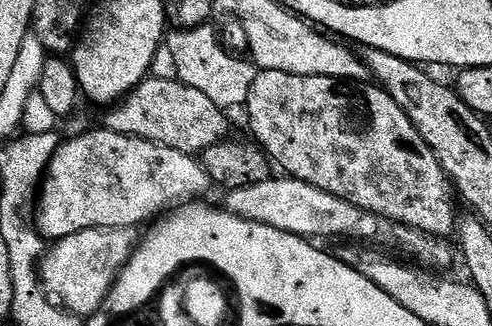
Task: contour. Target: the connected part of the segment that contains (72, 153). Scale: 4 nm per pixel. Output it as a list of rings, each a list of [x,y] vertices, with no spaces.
[[[105,129],[86,131],[83,135],[72,136],[67,143],[66,140],[59,142],[56,153],[46,166],[46,174],[42,176],[40,190],[36,195],[36,230],[43,240],[57,241],[72,233],[80,233],[84,229],[137,228],[138,223],[149,224],[167,209],[201,200],[198,198],[206,190],[211,190],[211,187],[201,158],[131,135],[112,133]]]

